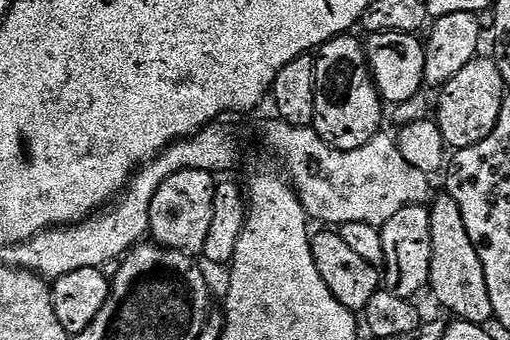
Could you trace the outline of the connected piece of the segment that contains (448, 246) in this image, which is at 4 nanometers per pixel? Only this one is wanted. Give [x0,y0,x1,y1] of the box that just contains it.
[429,193,494,324]

